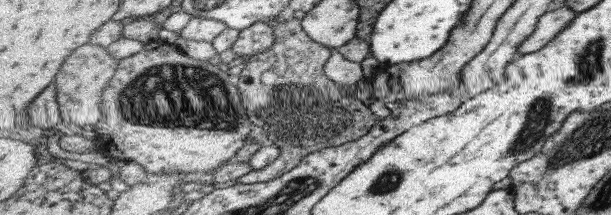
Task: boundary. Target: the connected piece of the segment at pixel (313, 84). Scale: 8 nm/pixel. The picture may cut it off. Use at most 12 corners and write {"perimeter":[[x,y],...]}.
{"perimeter":[[301,19],[274,26],[238,87],[281,155],[267,183],[308,155],[366,136],[381,118],[325,74],[333,49]]}

